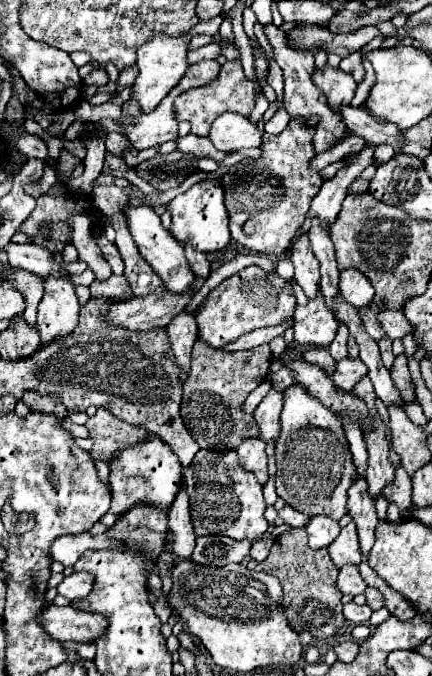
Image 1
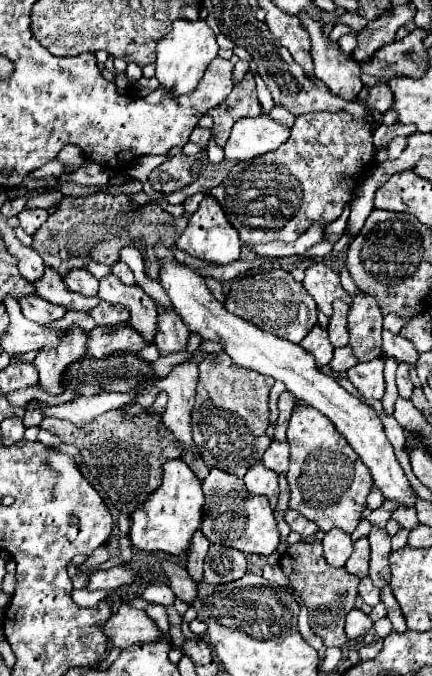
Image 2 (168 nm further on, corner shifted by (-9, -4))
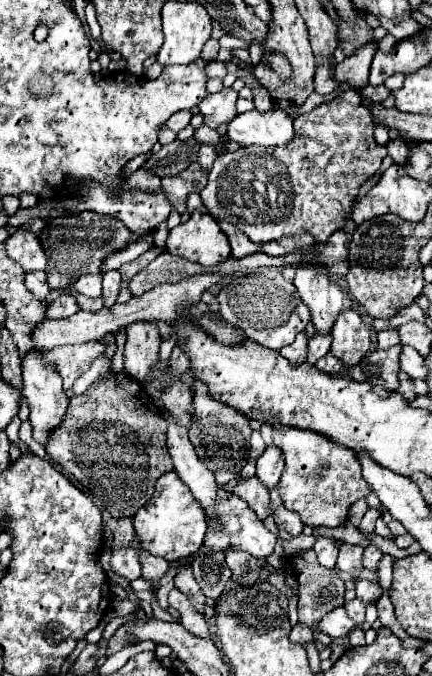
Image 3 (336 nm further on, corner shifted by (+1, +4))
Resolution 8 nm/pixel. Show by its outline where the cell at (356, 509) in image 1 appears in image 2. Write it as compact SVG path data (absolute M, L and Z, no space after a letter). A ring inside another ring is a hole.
M371 529L369 533L371 543L371 565L369 565L369 577L373 585L379 589L383 585L389 585L389 555L391 555L391 541L385 529Z

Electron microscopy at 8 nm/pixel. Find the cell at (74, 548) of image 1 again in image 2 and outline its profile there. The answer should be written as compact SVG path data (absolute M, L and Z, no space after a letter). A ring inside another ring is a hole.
M161 561L161 569L169 577L169 585L175 591L177 599L191 605L191 601L195 601L195 583L187 575L187 571L179 565L173 565L171 561Z

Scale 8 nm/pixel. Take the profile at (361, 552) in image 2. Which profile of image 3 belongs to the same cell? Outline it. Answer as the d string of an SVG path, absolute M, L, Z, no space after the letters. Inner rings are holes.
M341 543L341 547L339 547L339 559L337 559L337 569L339 571L347 571L351 575L359 575L359 571L363 569L361 555L363 555L363 547L361 545Z

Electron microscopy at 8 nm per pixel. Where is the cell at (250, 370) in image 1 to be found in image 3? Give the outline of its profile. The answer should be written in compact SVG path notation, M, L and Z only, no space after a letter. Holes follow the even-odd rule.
M197 377L191 379L191 395L193 395L193 419L189 427L189 439L201 461L207 465L207 469L215 473L217 483L227 485L241 473L241 469L247 463L249 437L253 429L249 427L249 419L241 411L213 399L209 395L209 387Z

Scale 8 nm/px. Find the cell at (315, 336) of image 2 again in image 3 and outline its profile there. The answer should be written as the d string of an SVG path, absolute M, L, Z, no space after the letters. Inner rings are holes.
M305 331L303 333L299 333L297 337L295 337L295 341L291 343L291 345L287 345L287 347L283 347L279 353L285 357L285 359L289 359L289 361L293 361L293 365L301 365L301 363L305 363L305 359L307 359L307 335L305 335Z

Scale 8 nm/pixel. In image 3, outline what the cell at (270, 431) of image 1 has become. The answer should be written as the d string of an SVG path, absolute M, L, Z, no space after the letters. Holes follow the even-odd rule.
M271 445L257 459L257 477L271 489L277 485L281 473L283 473L283 453L275 445Z

